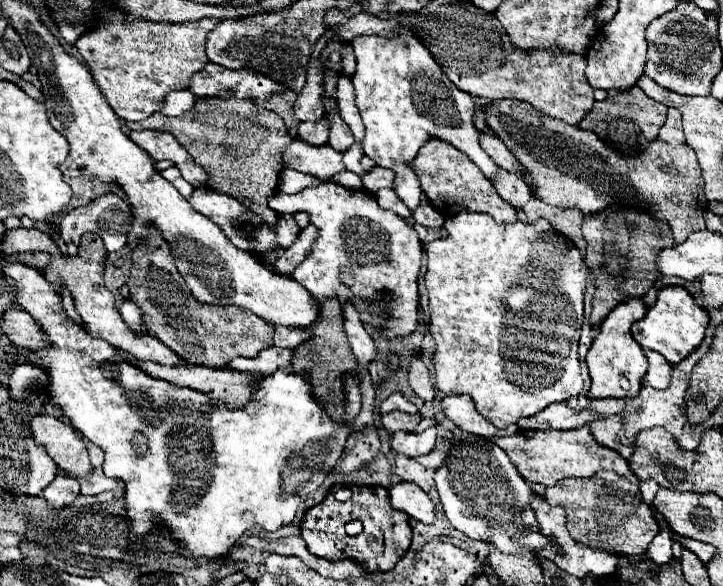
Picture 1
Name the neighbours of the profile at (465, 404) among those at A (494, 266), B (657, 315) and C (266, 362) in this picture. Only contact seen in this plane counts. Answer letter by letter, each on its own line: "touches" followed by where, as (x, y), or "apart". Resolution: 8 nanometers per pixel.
A: touches (481, 413)
B: apart
C: apart

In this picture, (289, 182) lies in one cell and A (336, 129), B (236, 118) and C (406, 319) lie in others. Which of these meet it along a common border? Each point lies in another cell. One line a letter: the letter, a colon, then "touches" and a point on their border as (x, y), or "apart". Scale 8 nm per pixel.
A: apart
B: touches (279, 178)
C: touches (300, 190)

